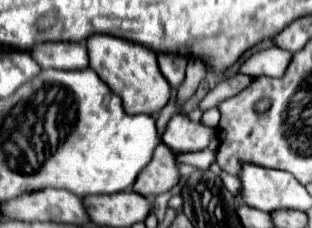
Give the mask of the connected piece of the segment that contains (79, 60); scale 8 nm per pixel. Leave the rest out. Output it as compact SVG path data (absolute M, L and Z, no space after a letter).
M43 42L31 50L31 56L41 68L81 70L89 66L83 42Z

